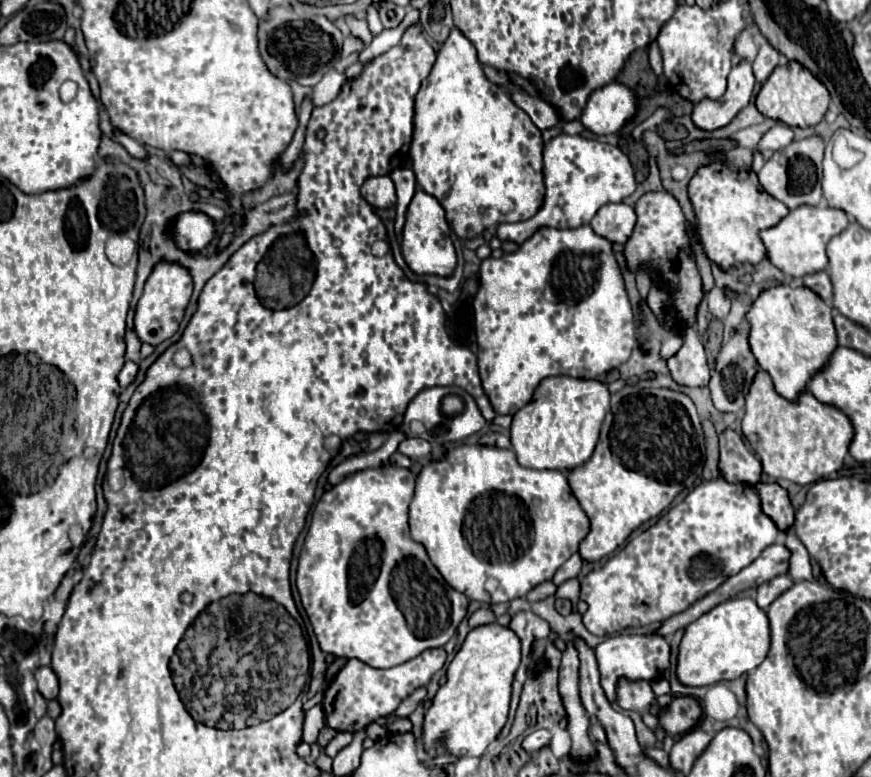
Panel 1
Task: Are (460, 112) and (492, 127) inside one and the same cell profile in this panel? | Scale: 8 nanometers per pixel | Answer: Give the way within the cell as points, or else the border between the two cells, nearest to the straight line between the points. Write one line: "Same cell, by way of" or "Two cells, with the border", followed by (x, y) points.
Same cell, by way of (474, 123)

